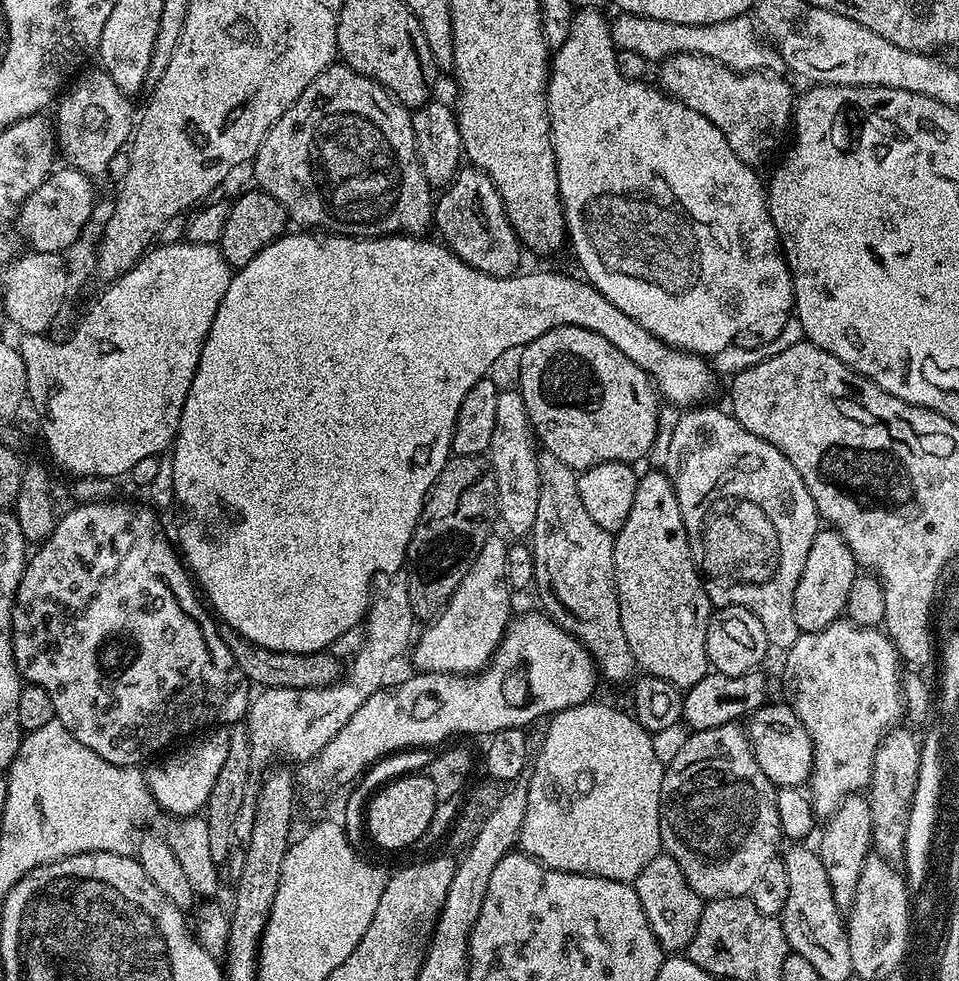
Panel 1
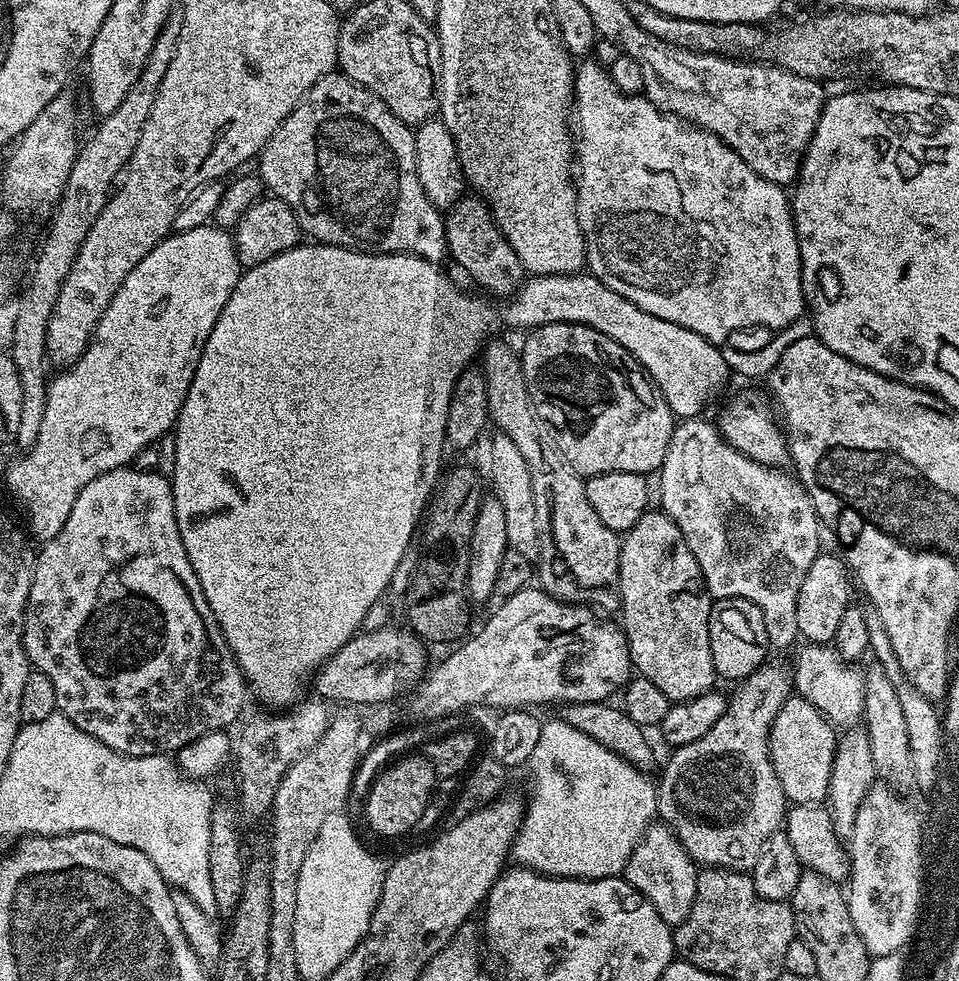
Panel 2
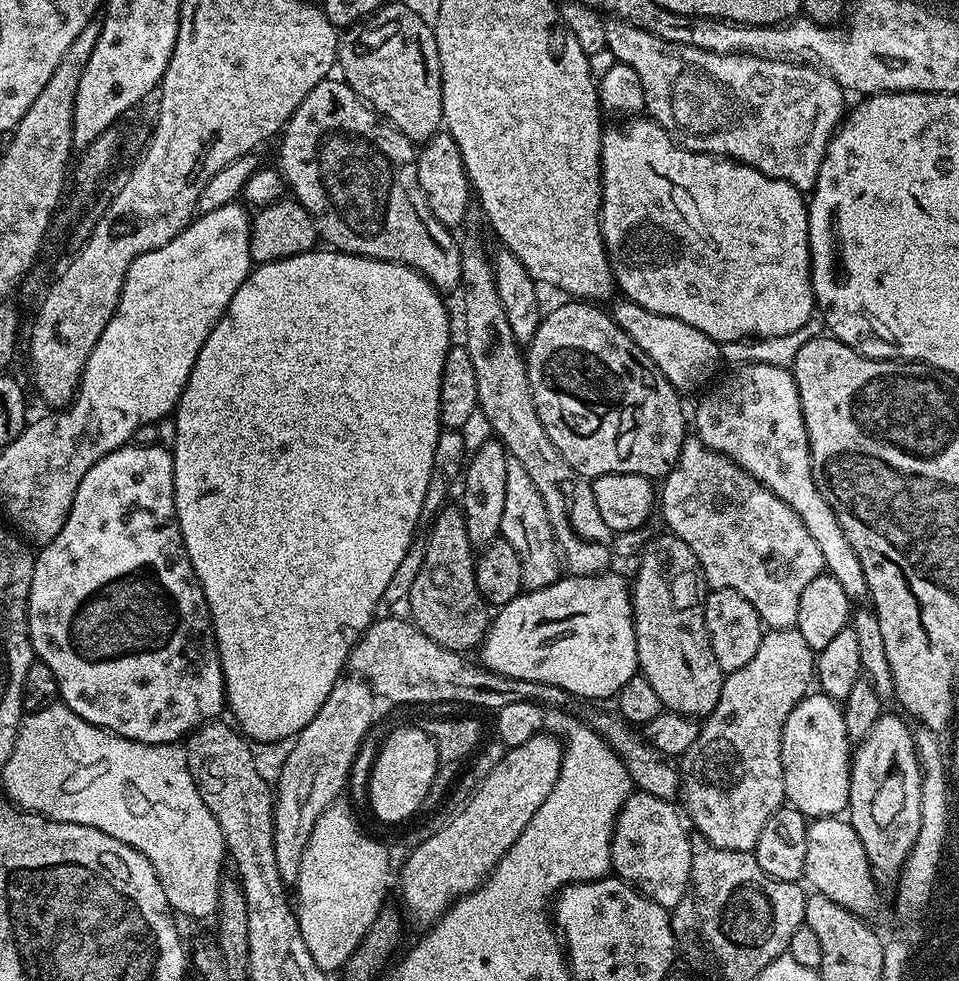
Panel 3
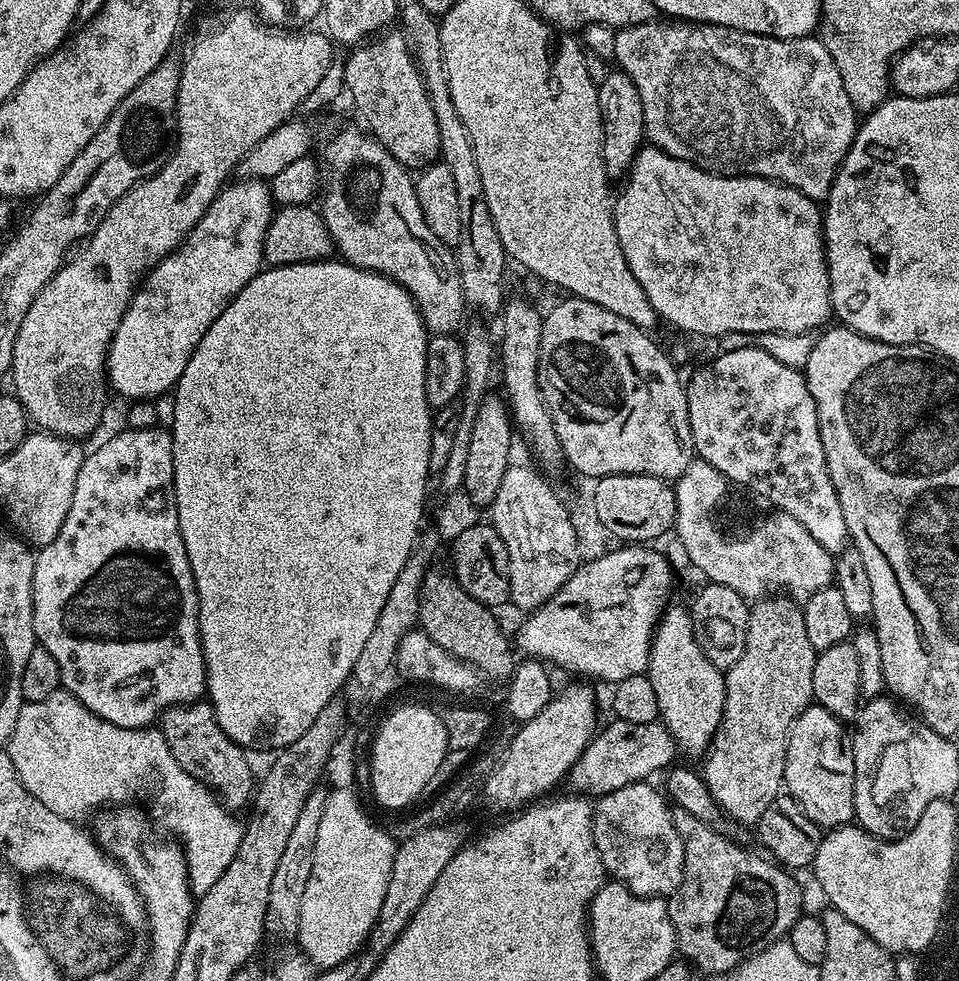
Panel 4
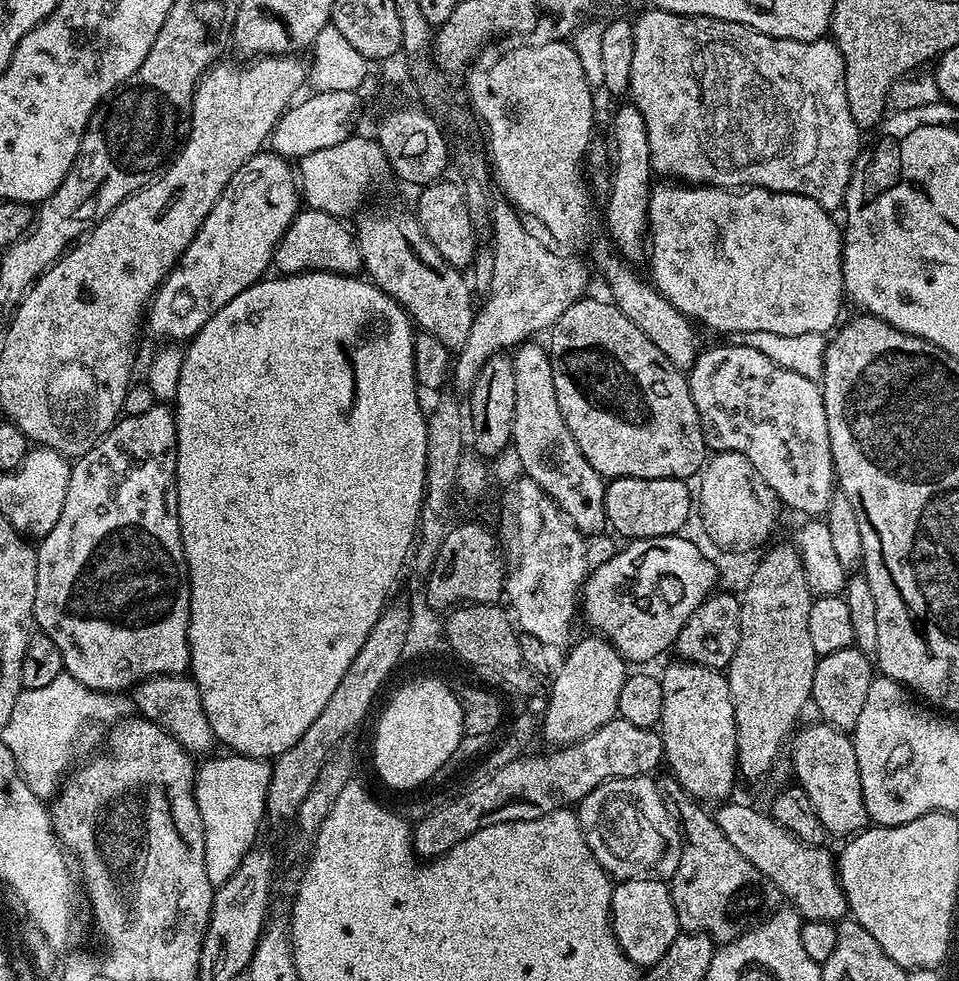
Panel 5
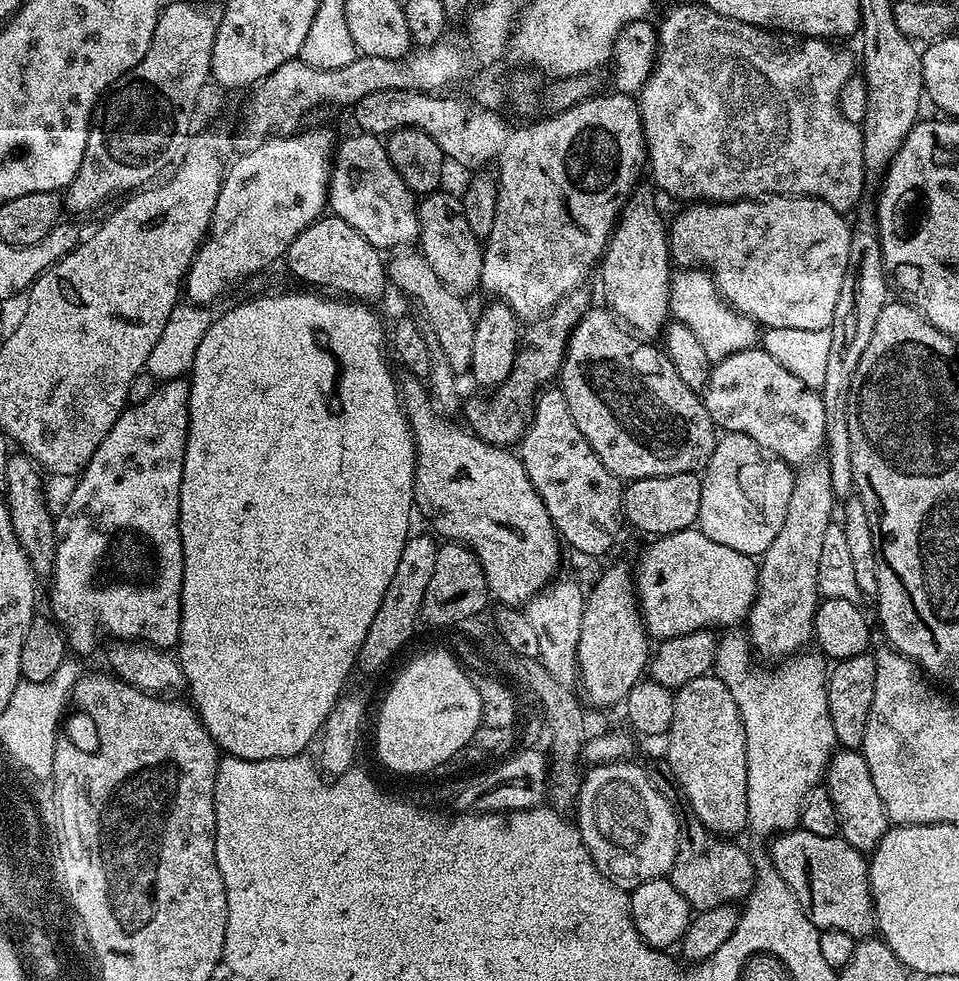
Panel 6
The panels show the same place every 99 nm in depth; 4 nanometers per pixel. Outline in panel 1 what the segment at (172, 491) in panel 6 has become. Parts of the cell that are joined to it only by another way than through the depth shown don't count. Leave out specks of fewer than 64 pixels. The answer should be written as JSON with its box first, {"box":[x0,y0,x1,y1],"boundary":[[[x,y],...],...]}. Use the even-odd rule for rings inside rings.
{"box":[12,498,250,768],"boundary":[[[111,498],[94,500],[92,503],[77,503],[73,512],[68,512],[65,516],[63,513],[57,519],[56,529],[52,531],[48,540],[43,541],[37,547],[40,549],[37,552],[35,549],[31,553],[28,565],[24,567],[22,582],[18,586],[16,604],[12,608],[12,649],[16,659],[16,669],[19,670],[21,677],[27,683],[42,686],[42,690],[46,690],[46,694],[50,694],[50,702],[54,702],[54,714],[56,719],[62,722],[62,726],[66,730],[70,730],[70,734],[74,734],[74,738],[78,738],[78,742],[82,742],[82,746],[94,750],[94,754],[98,754],[98,758],[119,768],[131,768],[143,765],[149,758],[163,753],[169,747],[167,744],[175,736],[188,738],[201,730],[212,730],[217,726],[233,726],[241,723],[248,712],[250,683],[244,676],[238,684],[238,674],[236,674],[234,688],[222,688],[220,674],[214,674],[214,670],[208,664],[208,660],[216,660],[214,656],[222,654],[222,650],[214,650],[206,642],[206,632],[201,617],[198,618],[194,613],[187,612],[180,605],[180,600],[190,599],[192,594],[196,594],[198,590],[189,569],[178,555],[173,541],[171,544],[164,537],[164,532],[160,529],[159,522],[156,521],[155,514],[157,515],[157,513],[151,507],[148,507],[149,509],[140,508],[136,512],[134,505],[119,504],[117,500]],[[164,580],[172,580],[172,588]],[[150,600],[156,600],[156,602],[152,602],[152,606],[150,606]],[[150,608],[152,608],[152,614],[154,614],[154,610],[156,610],[156,614],[158,612],[162,614],[160,632],[158,632],[158,628],[150,630],[150,626],[140,626],[140,622],[144,622],[144,624],[150,622]],[[176,656],[178,656],[176,662],[180,662],[178,664],[180,668],[176,668],[176,662],[174,662]],[[176,670],[180,670],[180,672],[176,672]],[[147,756],[152,757],[147,758]]]}

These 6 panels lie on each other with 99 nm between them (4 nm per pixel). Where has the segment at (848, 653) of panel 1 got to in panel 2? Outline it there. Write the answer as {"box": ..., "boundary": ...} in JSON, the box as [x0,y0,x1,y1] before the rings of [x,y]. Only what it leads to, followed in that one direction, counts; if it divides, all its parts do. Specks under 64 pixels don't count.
{"box":[790,643,865,726],"boundary":[[[805,643],[803,647],[796,656],[796,669],[790,672],[795,695],[806,698],[806,702],[813,704],[834,726],[859,725],[865,715],[863,671],[841,658],[835,647],[810,643]]]}

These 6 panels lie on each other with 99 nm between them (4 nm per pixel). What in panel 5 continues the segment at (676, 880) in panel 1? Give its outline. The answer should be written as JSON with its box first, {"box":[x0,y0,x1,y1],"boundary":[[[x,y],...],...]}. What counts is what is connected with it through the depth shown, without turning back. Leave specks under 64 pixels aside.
{"box":[578,775,680,881],"boundary":[[[651,775],[614,778],[602,782],[578,805],[580,829],[594,854],[613,881],[671,881],[680,861],[680,830],[666,810]]]}

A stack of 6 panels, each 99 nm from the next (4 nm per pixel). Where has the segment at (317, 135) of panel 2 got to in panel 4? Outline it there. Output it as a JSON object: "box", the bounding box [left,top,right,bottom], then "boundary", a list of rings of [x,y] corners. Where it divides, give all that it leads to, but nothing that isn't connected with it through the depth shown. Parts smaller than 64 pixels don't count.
{"box":[318,127,466,333],"boundary":[[[363,127],[360,128],[344,128],[341,132],[334,133],[329,138],[328,145],[324,148],[324,164],[322,160],[322,180],[324,185],[322,195],[318,200],[318,211],[326,222],[326,228],[330,230],[330,238],[332,239],[335,251],[337,253],[341,252],[339,255],[347,263],[352,264],[356,268],[364,268],[367,272],[377,272],[386,278],[397,280],[412,296],[412,301],[416,304],[416,308],[419,309],[420,316],[424,320],[424,327],[428,329],[429,333],[455,333],[466,320],[466,315],[464,316],[464,312],[466,313],[464,291],[462,290],[460,271],[456,265],[456,253],[449,245],[442,242],[442,238],[437,238],[434,235],[434,230],[430,230],[430,226],[426,226],[426,218],[422,218],[422,206],[418,206],[416,182],[413,173],[409,169],[404,168],[402,162],[398,162],[398,158],[394,158],[394,154],[390,154],[390,150],[386,150],[386,146],[379,144],[371,132],[365,130]]]}

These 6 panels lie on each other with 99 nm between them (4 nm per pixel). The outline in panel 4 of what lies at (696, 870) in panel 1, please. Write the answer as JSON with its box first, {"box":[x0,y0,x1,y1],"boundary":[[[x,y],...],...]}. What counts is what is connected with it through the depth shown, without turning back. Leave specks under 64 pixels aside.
{"box":[702,594,817,825],"boundary":[[[769,594],[751,605],[744,653],[732,668],[727,669],[724,677],[724,717],[702,757],[704,782],[729,821],[755,825],[763,812],[781,795],[790,730],[798,714],[813,703],[814,662],[817,655],[816,648],[810,646],[810,638],[806,635],[804,609],[797,601],[784,594]]]}

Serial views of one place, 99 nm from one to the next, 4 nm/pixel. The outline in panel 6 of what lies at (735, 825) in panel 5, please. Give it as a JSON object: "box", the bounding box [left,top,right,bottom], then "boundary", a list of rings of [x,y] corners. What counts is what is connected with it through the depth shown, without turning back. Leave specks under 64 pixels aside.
{"box":[770,826,877,938],"boundary":[[[799,826],[790,832],[777,835],[771,844],[770,859],[772,867],[778,870],[780,884],[786,886],[787,891],[800,903],[815,928],[842,930],[857,938],[871,937],[877,931],[876,911],[872,905],[872,887],[868,881],[868,860],[865,853],[850,846],[850,842],[846,842],[839,834],[810,834]]]}

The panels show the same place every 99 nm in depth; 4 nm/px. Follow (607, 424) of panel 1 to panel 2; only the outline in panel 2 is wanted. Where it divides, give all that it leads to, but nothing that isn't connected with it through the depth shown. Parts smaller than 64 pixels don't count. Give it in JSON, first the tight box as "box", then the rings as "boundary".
{"box":[519,322,677,478],"boundary":[[[554,322],[533,328],[525,336],[528,337],[524,340],[524,352],[521,351],[519,357],[532,405],[541,421],[554,433],[554,443],[565,462],[578,475],[587,478],[607,472],[652,474],[664,465],[677,417],[652,383],[652,377],[623,346],[588,324]]]}

